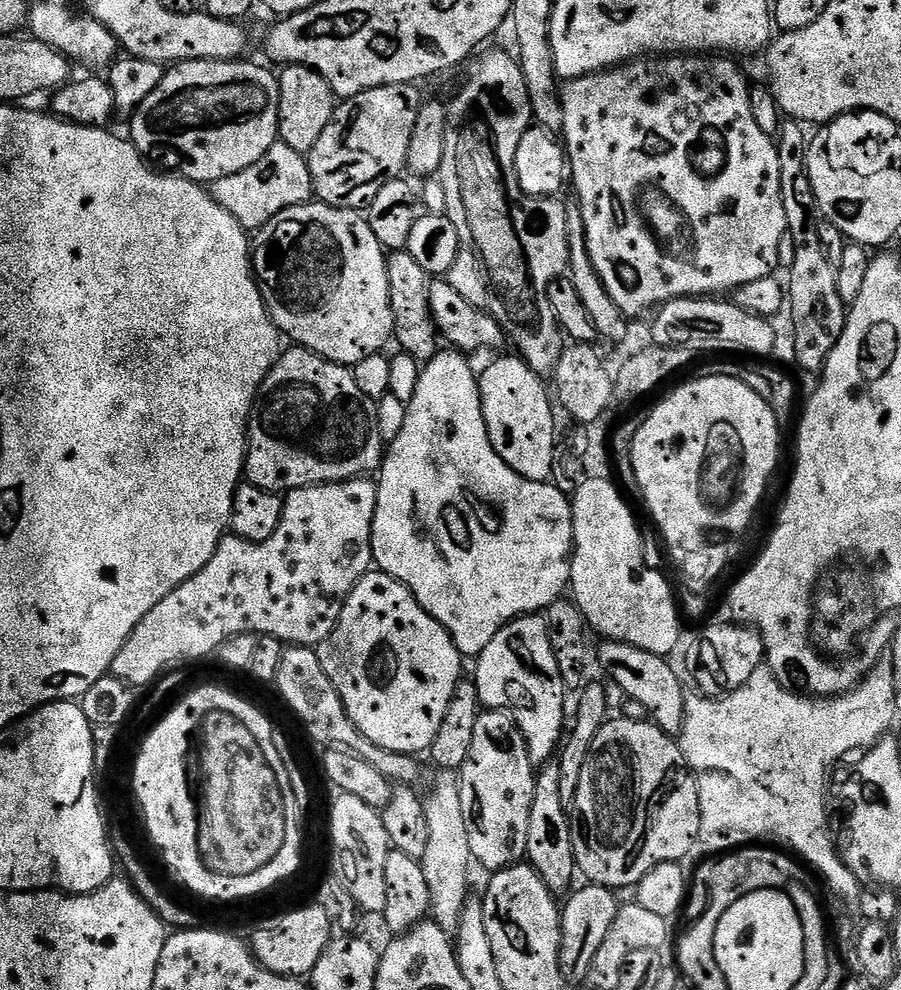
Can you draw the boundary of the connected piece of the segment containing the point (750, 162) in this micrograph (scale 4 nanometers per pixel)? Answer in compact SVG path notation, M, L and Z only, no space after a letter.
M676 54L671 58L644 58L623 66L613 66L591 76L580 76L563 85L562 99L565 124L562 143L566 149L570 169L570 184L576 187L575 203L579 205L585 223L585 248L590 262L605 292L613 299L626 318L640 316L668 300L684 296L712 298L717 294L731 294L746 282L773 275L779 269L778 248L783 235L788 234L786 209L782 206L782 182L778 178L777 141L762 134L750 110L750 83L732 58L705 58L700 54Z

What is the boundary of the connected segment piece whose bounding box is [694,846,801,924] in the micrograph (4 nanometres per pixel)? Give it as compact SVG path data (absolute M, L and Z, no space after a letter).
M776 846L748 847L752 848L736 848L695 869L694 875L700 884L704 884L704 888L700 888L700 896L708 896L708 904L712 904L712 908L708 908L708 916L704 916L704 924L718 924L722 914L726 914L724 904L734 906L738 898L746 898L746 894L754 894L759 888L789 889L794 882L792 880L799 876L801 865L787 851Z

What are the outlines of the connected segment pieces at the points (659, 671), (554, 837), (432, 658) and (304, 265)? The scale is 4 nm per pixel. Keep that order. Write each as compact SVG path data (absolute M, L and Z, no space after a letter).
M604 640L600 648L600 664L611 683L617 684L624 691L627 699L638 702L656 724L669 736L679 737L684 721L684 697L686 689L680 676L667 663L665 657L654 654L650 650L642 650L638 646L630 646L626 642Z
M549 762L536 773L534 803L530 805L530 830L526 837L526 850L528 851L527 863L532 865L532 869L540 875L542 882L546 882L551 892L567 893L573 887L572 879L577 879L578 869L574 858L570 812L562 806L562 778L559 763Z
M379 570L369 571L344 599L335 630L319 644L316 653L361 736L391 752L421 754L431 749L438 726L446 718L446 706L450 706L450 698L462 679L462 657L448 631L422 610L407 586Z
M309 202L282 210L255 233L250 255L252 274L266 310L293 345L316 352L335 364L351 366L362 362L362 358L383 353L384 343L393 339L386 249L374 238L374 230L370 230L367 219L357 209Z

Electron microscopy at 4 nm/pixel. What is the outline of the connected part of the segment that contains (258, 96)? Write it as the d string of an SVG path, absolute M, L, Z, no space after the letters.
M240 58L182 60L165 71L162 82L158 82L158 90L154 90L154 94L150 94L150 98L146 98L146 102L142 102L130 117L132 145L149 165L164 170L182 170L182 175L188 180L210 186L216 180L238 174L238 170L246 170L246 166L254 166L254 162L258 162L258 158L278 142L280 82L277 73L260 64L244 62Z

